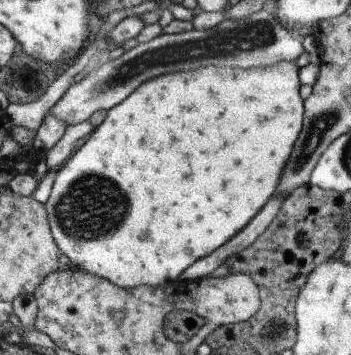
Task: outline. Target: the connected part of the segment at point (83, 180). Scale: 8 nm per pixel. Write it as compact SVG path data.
M295 60L249 69L238 67L230 72L218 72L214 66L206 65L194 69L194 72L158 75L138 87L124 102L108 111L102 124L91 132L90 138L57 169L45 207L49 212L53 237L62 254L69 258L75 268L105 278L123 289L142 285L164 287L193 262L208 256L230 240L274 194L294 141L302 130L303 100L298 95L298 69Z

